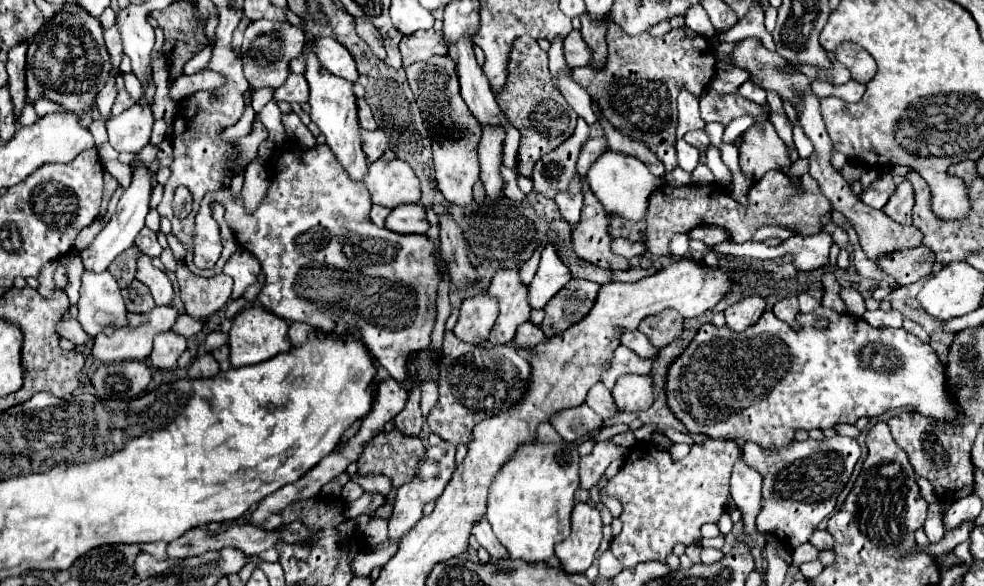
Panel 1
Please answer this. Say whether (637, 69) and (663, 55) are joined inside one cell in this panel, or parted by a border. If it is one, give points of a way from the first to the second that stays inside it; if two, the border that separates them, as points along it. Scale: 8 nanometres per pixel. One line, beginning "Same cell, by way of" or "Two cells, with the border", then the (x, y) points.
Same cell, by way of (646, 54)

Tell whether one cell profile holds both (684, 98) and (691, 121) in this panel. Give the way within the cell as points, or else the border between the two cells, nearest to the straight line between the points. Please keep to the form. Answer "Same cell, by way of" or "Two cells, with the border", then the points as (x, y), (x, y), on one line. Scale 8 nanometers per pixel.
Same cell, by way of (684, 110)

